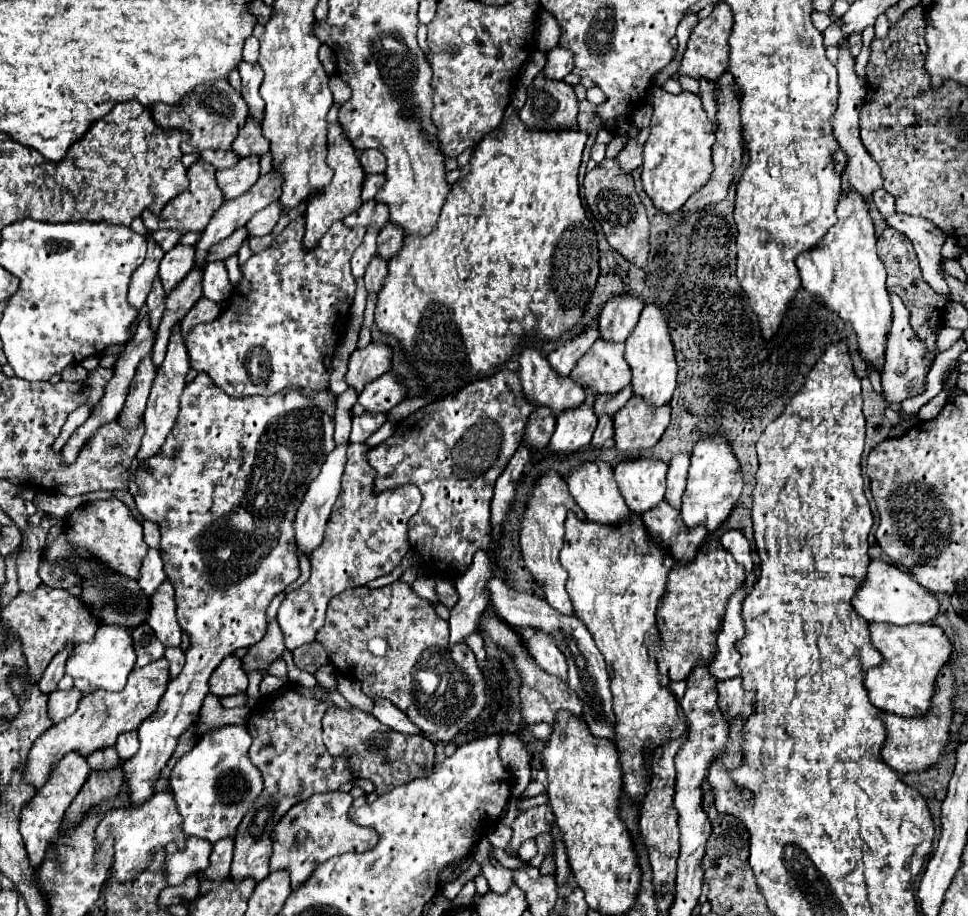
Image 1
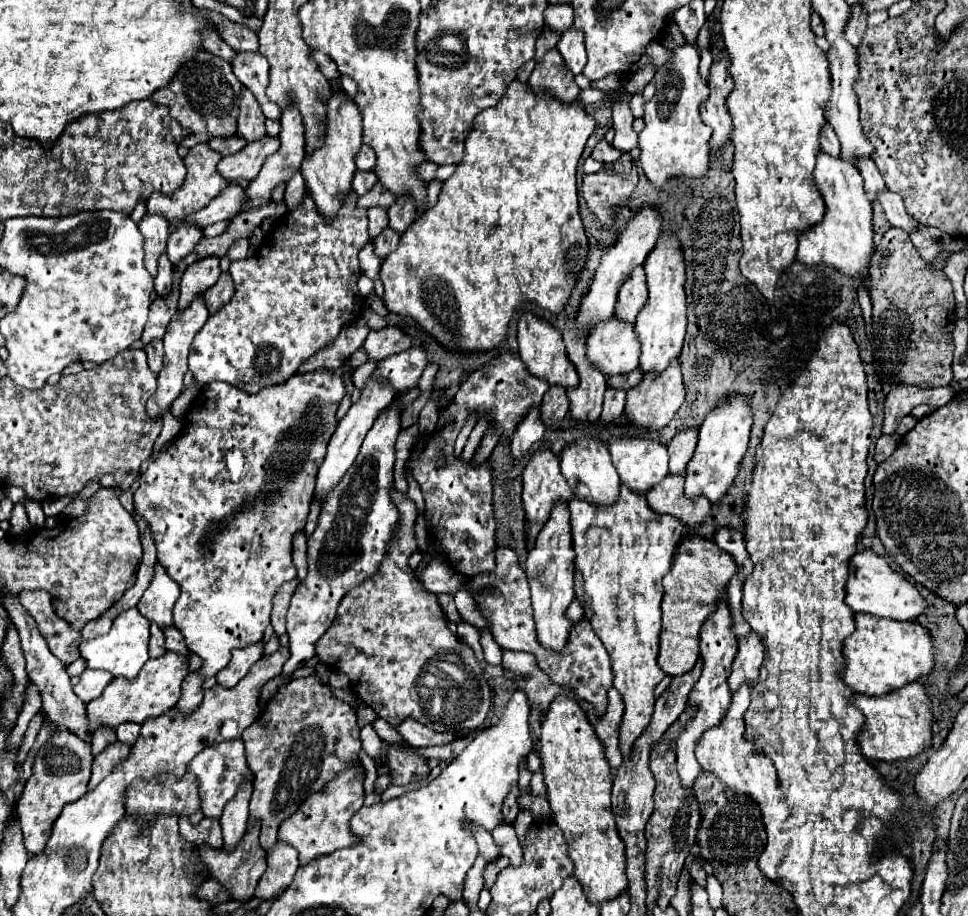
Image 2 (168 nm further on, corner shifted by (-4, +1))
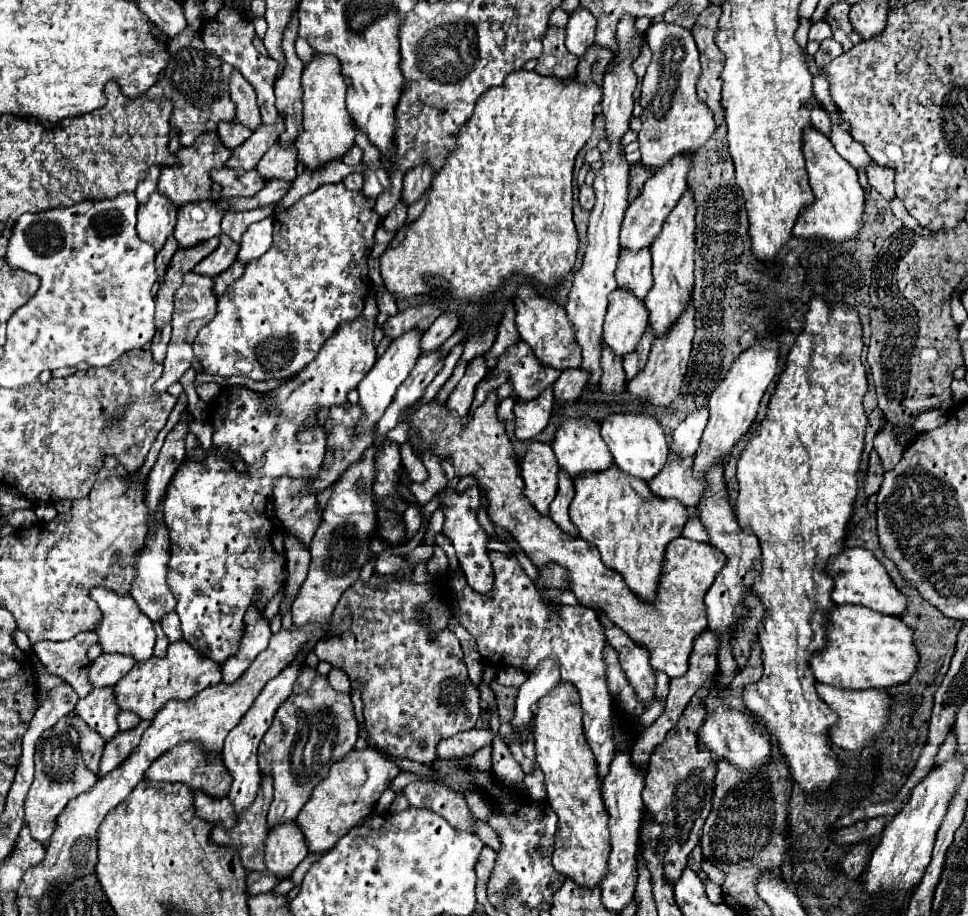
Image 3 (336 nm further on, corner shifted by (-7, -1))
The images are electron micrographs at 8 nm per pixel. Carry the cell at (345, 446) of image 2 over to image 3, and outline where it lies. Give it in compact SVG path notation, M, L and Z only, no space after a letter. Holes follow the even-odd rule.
M411 330L401 334L401 338L395 338L389 348L385 350L383 356L377 358L375 366L371 368L371 372L363 378L363 382L359 382L357 392L359 392L359 404L365 410L365 418L359 422L357 430L365 430L373 424L377 424L377 418L381 418L381 414L385 412L385 406L389 406L389 402L393 402L393 394L397 392L397 386L409 376L409 372L413 370L419 354L421 354L421 334L419 330Z

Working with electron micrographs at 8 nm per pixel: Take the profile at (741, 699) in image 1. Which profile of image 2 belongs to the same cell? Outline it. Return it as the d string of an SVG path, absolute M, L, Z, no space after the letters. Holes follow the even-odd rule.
M750 632L746 638L738 640L738 654L732 664L732 674L728 678L728 686L736 692L742 684L754 686L760 676L760 664L764 660L764 646L760 636Z

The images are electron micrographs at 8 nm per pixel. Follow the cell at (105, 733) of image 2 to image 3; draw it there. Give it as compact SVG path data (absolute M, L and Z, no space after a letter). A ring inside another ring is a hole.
M95 688L87 698L81 698L75 712L95 728L105 740L113 738L117 728L117 704L113 702L113 688Z

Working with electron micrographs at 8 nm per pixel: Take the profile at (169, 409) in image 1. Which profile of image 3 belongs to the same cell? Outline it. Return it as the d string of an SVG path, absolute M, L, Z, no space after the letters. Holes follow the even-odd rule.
M187 272L181 288L175 292L175 312L173 312L173 320L171 320L173 336L171 336L171 342L167 346L167 358L163 362L163 366L165 366L163 376L153 386L157 390L157 394L165 392L171 384L179 382L183 372L191 366L191 362L193 362L191 344L193 344L199 328L209 324L211 318L215 316L215 306L217 306L217 296L213 294L213 280L199 276L199 274L193 274L193 272Z

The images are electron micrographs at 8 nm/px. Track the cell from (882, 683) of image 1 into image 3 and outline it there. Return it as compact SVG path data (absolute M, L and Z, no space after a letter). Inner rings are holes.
M833 606L827 614L827 646L809 658L817 682L847 688L889 688L905 682L917 668L919 654L913 646L913 630L895 616L881 616L863 606Z

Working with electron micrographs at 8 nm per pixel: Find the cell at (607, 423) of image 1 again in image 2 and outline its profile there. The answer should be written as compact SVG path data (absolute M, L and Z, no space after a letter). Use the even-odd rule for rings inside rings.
M612 388L606 390L604 410L602 410L602 416L600 416L600 420L602 420L604 424L608 424L608 422L612 422L612 420L616 420L616 418L622 416L624 396L626 396L624 390L612 390Z

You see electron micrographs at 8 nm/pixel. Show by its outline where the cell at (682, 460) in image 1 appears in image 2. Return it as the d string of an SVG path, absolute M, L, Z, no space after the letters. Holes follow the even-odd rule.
M686 430L674 436L674 440L668 446L668 454L670 454L670 474L684 474L686 466L690 462L690 456L694 456L694 448L696 448L696 438L698 432L696 430Z

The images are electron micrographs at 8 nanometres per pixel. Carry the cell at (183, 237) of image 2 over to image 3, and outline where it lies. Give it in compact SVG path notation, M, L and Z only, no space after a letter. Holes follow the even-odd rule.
M209 198L207 202L189 202L189 206L181 206L179 216L177 216L177 226L175 226L175 238L181 248L195 246L199 242L205 242L213 236L221 234L221 210L217 210L215 200ZM193 208L203 210L201 220L193 216Z

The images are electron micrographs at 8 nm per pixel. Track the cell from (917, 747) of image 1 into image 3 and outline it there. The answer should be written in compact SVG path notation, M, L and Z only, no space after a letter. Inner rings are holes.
M817 682L817 694L819 698L839 716L835 726L827 730L829 740L843 750L861 750L873 742L873 736L885 730L885 724L889 720L889 710L893 708L893 702L883 690L841 690L833 686L825 686Z

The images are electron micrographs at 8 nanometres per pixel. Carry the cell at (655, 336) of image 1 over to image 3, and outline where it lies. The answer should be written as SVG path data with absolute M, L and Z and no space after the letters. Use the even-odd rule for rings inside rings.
M687 190L673 212L665 218L661 232L657 234L655 242L651 244L653 254L653 288L645 296L645 306L649 310L649 324L653 326L655 334L667 332L679 314L685 310L685 300L693 288L693 252L695 252L695 202L691 190Z

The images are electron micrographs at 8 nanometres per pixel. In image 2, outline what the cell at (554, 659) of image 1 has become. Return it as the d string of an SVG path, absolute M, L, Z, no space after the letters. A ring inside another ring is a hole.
M554 504L550 518L544 524L542 532L538 534L536 546L530 550L526 560L526 576L532 592L532 608L534 608L538 642L552 652L562 652L570 636L570 622L566 620L564 612L568 604L574 600L572 560L574 560L574 550L572 550L572 536L570 536L570 514L566 504Z

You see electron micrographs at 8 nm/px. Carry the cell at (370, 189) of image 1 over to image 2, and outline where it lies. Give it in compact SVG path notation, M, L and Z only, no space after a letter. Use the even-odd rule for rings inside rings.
M356 172L354 180L352 180L352 190L358 196L364 196L376 182L378 182L378 178L374 172Z

